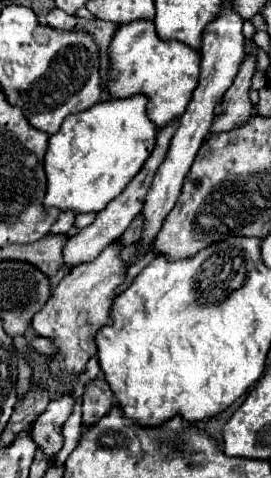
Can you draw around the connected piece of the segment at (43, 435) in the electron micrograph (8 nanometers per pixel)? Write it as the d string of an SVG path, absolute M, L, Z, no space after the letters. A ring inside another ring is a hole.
M71 392L59 394L55 400L49 402L47 410L31 426L31 438L37 444L37 448L45 454L47 460L53 460L59 448L63 446L61 428L67 416L71 414L71 408L73 408Z

